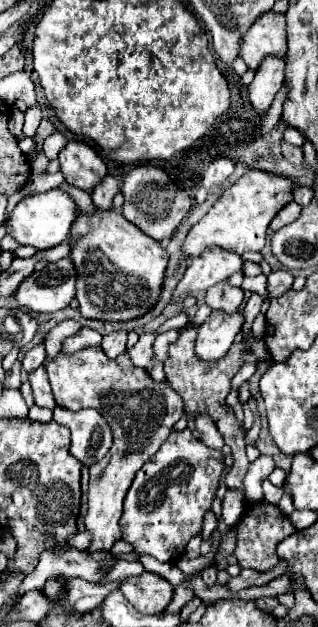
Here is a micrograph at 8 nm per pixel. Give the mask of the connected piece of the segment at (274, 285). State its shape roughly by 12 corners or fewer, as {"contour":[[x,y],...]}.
{"contour":[[286,270],[268,276],[268,300],[290,290],[294,276]]}

